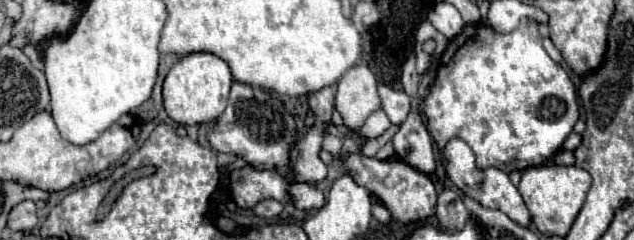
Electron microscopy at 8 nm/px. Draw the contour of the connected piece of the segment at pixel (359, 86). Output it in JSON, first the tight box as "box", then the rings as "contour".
{"box":[336,64,380,130],"contour":[[[366,64],[354,66],[340,78],[336,86],[336,110],[340,112],[346,128],[360,130],[366,118],[380,108],[378,84]]]}

